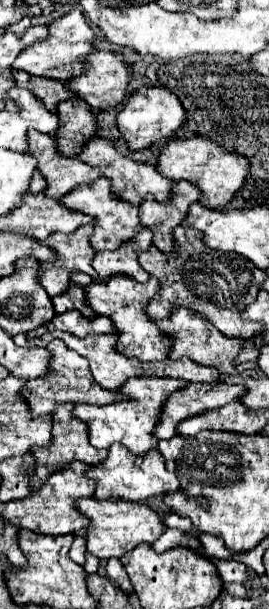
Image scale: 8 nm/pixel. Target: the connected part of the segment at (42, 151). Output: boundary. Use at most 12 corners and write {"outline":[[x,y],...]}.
{"outline":[[28,133],[28,153],[46,179],[46,197],[100,177],[98,169],[62,157],[52,135]]}

